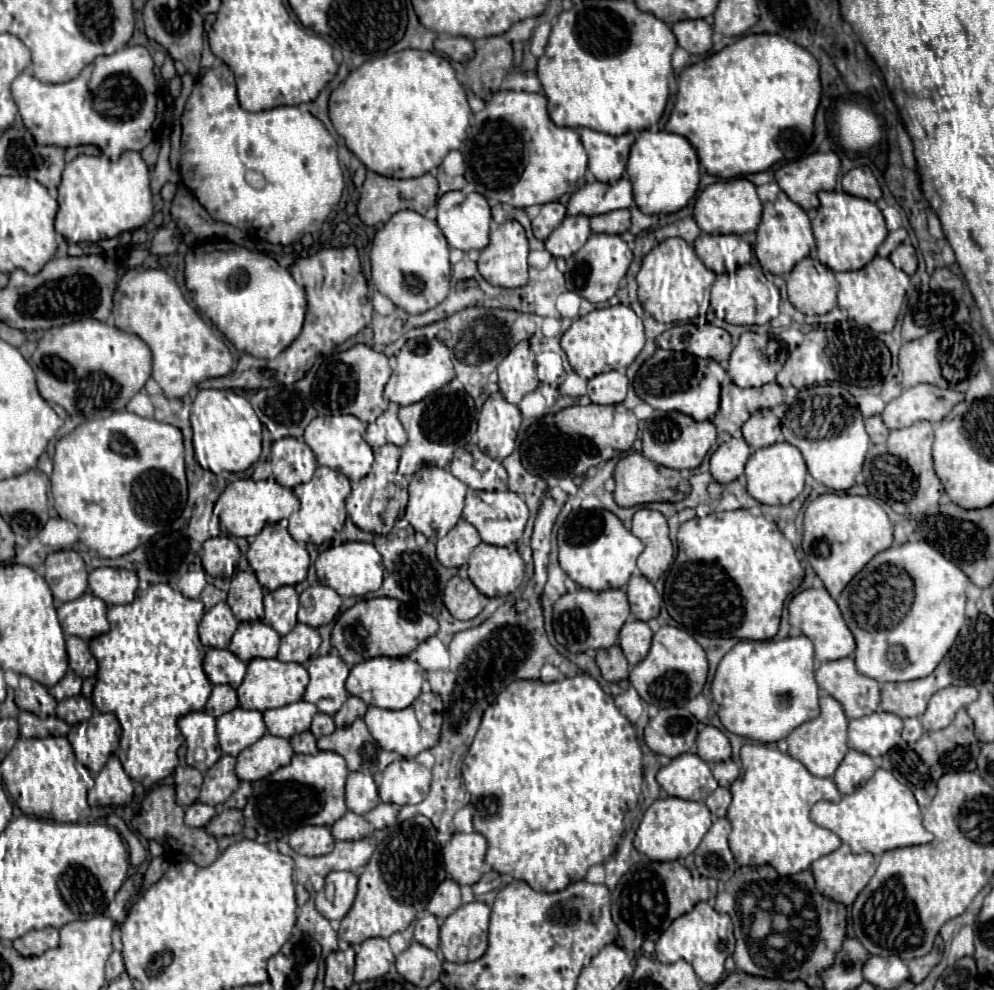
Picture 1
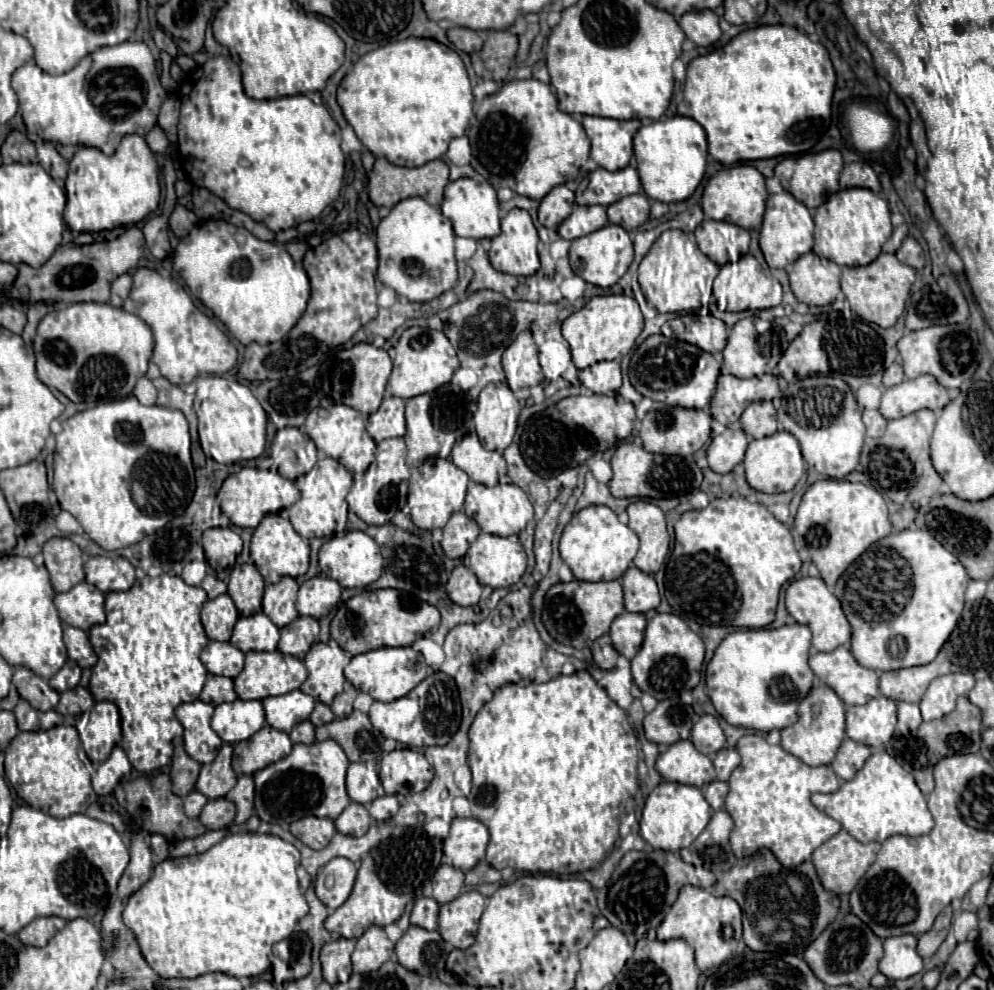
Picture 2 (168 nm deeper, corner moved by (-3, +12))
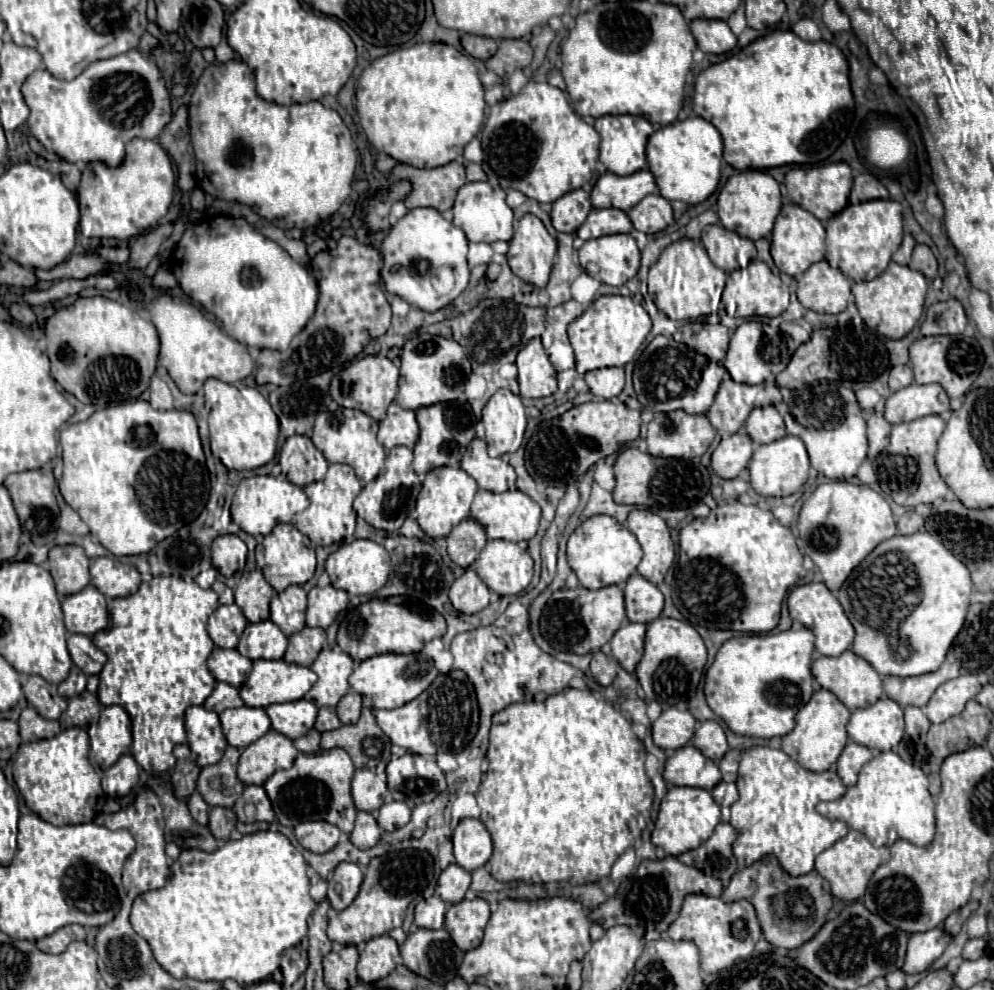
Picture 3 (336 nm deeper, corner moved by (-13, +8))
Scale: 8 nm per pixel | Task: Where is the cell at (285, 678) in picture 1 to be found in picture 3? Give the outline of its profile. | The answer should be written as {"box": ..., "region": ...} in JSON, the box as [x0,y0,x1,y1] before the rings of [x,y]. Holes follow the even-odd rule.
{"box":[240,660,316,708],"region":[[[254,660],[254,668],[248,676],[248,680],[240,688],[240,696],[246,706],[256,706],[256,708],[268,708],[270,704],[276,702],[294,702],[306,696],[306,692],[314,686],[316,674],[298,664],[290,664],[284,660]]]}

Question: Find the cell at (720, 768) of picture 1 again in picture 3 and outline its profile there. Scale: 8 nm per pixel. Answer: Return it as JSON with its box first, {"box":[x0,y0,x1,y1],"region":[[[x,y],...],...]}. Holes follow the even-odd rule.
{"box":[720,750,740,782],"region":[[[728,750],[726,756],[720,762],[720,772],[724,782],[736,782],[738,776],[738,766],[740,766],[740,750]]]}

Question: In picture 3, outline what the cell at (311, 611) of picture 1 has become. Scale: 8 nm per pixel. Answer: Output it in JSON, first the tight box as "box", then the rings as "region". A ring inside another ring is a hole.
{"box":[306,586,348,628],"region":[[[314,586],[308,592],[308,610],[306,610],[306,624],[328,628],[336,616],[346,610],[348,594],[344,590],[336,590],[334,586]]]}

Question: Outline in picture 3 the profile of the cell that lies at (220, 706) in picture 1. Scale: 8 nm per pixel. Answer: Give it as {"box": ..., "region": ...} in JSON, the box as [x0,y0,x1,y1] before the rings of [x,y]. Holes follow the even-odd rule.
{"box":[204,682,244,712],"region":[[[218,682],[214,692],[206,698],[204,702],[204,708],[206,710],[212,710],[212,712],[222,712],[226,708],[238,708],[238,706],[244,706],[242,698],[240,698],[240,692],[236,686],[232,684],[226,684],[226,682]]]}

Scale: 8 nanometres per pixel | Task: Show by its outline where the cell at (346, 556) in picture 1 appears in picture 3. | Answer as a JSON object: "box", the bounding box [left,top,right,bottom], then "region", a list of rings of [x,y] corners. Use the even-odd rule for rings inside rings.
{"box":[326,540,390,594],"region":[[[354,540],[350,544],[342,544],[336,552],[326,558],[326,572],[330,582],[338,590],[346,590],[348,594],[374,594],[378,592],[390,574],[390,556],[384,546],[372,540]]]}

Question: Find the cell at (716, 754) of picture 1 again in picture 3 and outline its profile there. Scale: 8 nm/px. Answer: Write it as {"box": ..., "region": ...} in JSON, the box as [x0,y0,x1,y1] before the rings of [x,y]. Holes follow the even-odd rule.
{"box":[692,720,730,764],"region":[[[706,720],[698,726],[692,744],[698,750],[702,750],[702,754],[706,754],[706,758],[710,758],[714,764],[718,764],[730,748],[726,742],[726,734],[724,734],[722,726],[714,720]]]}

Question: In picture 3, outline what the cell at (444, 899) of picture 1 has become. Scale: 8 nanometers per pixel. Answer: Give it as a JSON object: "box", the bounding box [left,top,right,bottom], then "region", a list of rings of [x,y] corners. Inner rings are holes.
{"box":[436,864,470,904],"region":[[[450,864],[446,870],[442,870],[436,892],[446,904],[458,904],[464,900],[464,894],[470,888],[470,880],[470,872],[462,870],[458,864]]]}

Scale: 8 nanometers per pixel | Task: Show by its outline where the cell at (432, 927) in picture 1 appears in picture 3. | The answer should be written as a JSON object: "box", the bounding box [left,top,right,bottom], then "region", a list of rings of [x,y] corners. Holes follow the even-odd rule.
{"box":[414,896,446,930],"region":[[[432,896],[432,898],[416,904],[414,924],[420,928],[440,930],[444,926],[444,914],[446,914],[446,904],[438,896]]]}

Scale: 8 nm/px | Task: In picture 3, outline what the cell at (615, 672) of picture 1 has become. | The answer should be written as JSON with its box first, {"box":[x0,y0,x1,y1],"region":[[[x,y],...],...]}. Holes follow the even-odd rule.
{"box":[590,652,618,686],"region":[[[604,652],[600,654],[594,654],[592,662],[590,662],[590,670],[592,670],[592,676],[598,684],[602,686],[610,686],[618,674],[618,660],[614,660],[612,656],[606,656]]]}

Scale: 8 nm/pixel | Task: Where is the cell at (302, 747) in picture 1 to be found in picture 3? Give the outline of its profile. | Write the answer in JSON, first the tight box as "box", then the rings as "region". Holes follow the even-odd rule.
{"box":[294,728,320,752],"region":[[[312,728],[308,734],[296,738],[296,740],[294,740],[294,746],[296,746],[300,752],[318,752],[318,750],[320,750],[320,732]]]}

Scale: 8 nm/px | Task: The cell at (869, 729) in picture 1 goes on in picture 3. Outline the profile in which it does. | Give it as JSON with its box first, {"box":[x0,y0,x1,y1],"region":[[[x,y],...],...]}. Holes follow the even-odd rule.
{"box":[846,692,904,750],"region":[[[884,692],[876,704],[854,710],[846,730],[850,740],[870,750],[894,750],[904,736],[902,706]]]}

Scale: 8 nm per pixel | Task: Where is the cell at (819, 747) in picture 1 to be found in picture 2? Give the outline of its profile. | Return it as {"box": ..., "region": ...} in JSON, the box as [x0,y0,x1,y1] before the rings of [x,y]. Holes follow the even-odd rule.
{"box":[780,684,844,766],"region":[[[816,684],[810,690],[808,698],[804,698],[804,702],[800,702],[798,706],[798,720],[780,732],[780,746],[784,746],[784,750],[788,750],[790,754],[796,754],[796,758],[800,758],[808,766],[830,764],[844,740],[844,714],[844,702],[836,696],[836,692],[824,684]]]}

